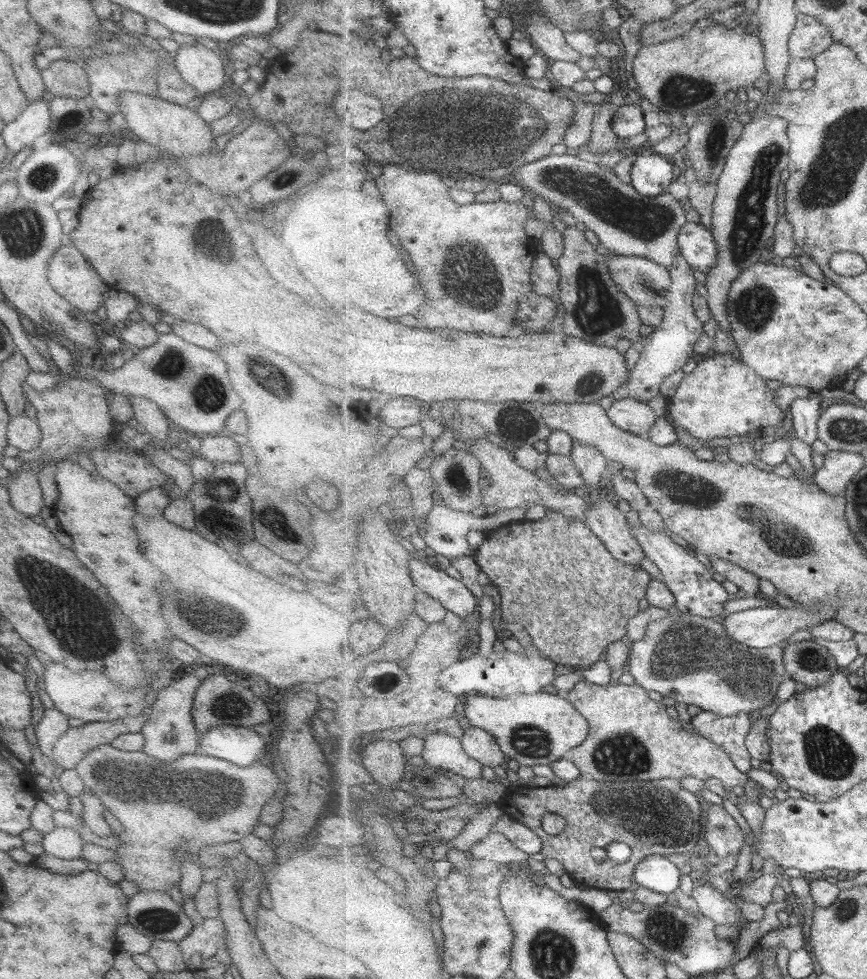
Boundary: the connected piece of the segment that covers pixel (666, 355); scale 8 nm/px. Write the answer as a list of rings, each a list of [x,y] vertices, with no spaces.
[[[681,252],[677,253],[677,260],[673,261],[670,272],[672,276],[671,288],[669,288],[669,295],[665,296],[667,303],[664,305],[663,322],[654,327],[654,330],[647,337],[643,337],[645,346],[639,363],[629,376],[629,382],[625,382],[625,386],[621,386],[612,394],[614,401],[637,398],[641,402],[647,402],[651,398],[655,398],[665,379],[671,374],[683,370],[695,356],[695,343],[704,336],[704,332],[703,323],[696,315],[696,308],[694,307],[697,280],[695,280],[693,271],[694,268],[685,260]]]

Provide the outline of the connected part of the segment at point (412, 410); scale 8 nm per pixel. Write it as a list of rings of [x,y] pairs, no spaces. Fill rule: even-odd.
[[[389,398],[389,400],[391,402],[383,402],[380,412],[383,420],[390,427],[407,428],[421,422],[429,415],[427,412],[423,412],[419,400],[413,400],[413,398],[397,398],[397,400]]]

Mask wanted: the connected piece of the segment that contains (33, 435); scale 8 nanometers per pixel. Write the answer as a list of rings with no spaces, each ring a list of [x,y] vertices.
[[[21,413],[9,417],[7,423],[7,442],[19,451],[35,450],[39,446],[42,436],[36,419],[31,419]]]

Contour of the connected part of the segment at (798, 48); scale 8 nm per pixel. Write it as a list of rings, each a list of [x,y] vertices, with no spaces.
[[[798,13],[798,23],[790,40],[790,55],[794,58],[817,58],[833,44],[831,31],[817,17]]]

